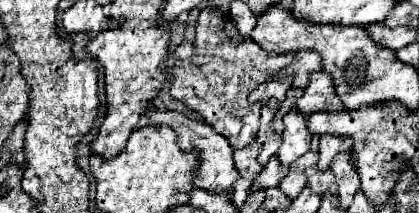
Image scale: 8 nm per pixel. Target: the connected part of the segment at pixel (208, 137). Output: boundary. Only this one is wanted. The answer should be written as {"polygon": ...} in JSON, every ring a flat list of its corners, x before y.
{"polygon":[[153,106,145,112,145,116,155,122,155,124,169,124,177,134,179,134,179,146,187,152,199,152,199,158,201,158,201,168,197,172,193,185,196,188,204,189,209,194,222,194,224,192,231,193,233,190,233,184,235,180,239,178,239,172,235,170,235,164,233,164,233,148,229,146,227,138,217,134,213,130,213,126,205,124,205,122,197,122,197,120,191,120,179,112,157,112]]}

